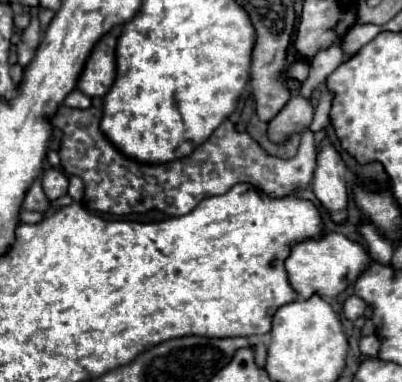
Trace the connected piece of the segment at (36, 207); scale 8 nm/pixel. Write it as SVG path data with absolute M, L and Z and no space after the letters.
M35 179L31 189L27 191L25 201L23 201L23 209L27 209L27 211L39 211L39 213L49 211L49 199L45 197L45 193L41 189L41 179Z

